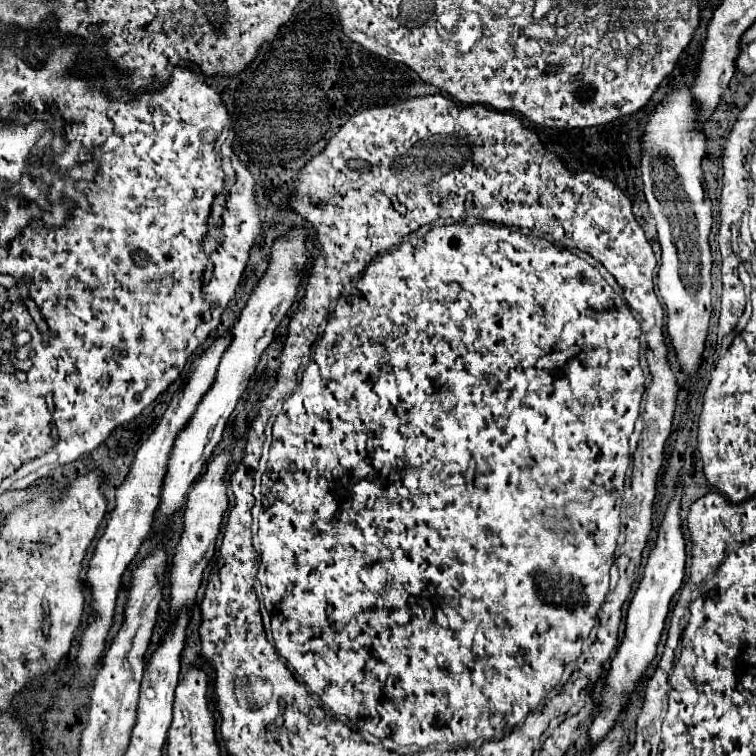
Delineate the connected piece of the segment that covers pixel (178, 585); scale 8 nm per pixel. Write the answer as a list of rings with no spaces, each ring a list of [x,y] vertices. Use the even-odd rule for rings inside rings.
[[[223,450],[221,454],[213,456],[207,462],[207,470],[201,476],[201,480],[191,488],[187,496],[187,510],[185,510],[185,528],[179,538],[179,544],[175,548],[173,556],[173,568],[171,568],[171,610],[179,610],[181,606],[193,606],[195,594],[201,584],[203,570],[207,568],[209,560],[215,554],[215,542],[217,534],[221,530],[223,516],[229,508],[229,498],[227,498],[227,486],[225,486],[225,476],[229,470],[229,464],[233,460],[231,450]]]

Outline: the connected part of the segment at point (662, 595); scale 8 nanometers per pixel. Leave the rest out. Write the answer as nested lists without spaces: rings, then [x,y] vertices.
[[[677,482],[675,486],[675,496],[669,500],[665,516],[661,520],[659,526],[659,534],[655,540],[655,548],[649,552],[647,564],[645,564],[645,572],[643,572],[643,580],[639,582],[639,588],[629,604],[627,610],[627,628],[625,628],[625,636],[623,642],[611,662],[611,670],[607,676],[607,686],[603,690],[603,702],[601,702],[601,710],[595,716],[591,728],[589,728],[589,738],[593,742],[599,742],[603,736],[607,736],[607,732],[613,728],[619,712],[625,708],[625,704],[629,704],[629,696],[635,690],[635,684],[641,680],[643,672],[647,670],[647,666],[651,664],[651,660],[655,658],[657,652],[657,642],[661,638],[663,626],[665,626],[665,618],[669,612],[669,604],[673,594],[681,588],[683,584],[683,574],[685,574],[685,536],[683,536],[683,520],[681,520],[681,496],[683,496],[683,484]]]

